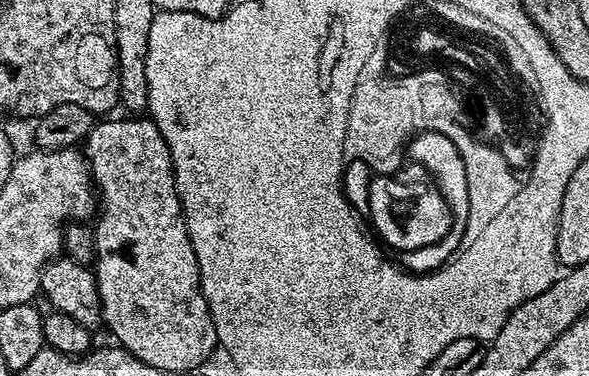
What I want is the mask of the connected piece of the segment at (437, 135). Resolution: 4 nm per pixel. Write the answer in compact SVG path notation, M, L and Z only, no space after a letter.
M429 129L422 130L413 135L411 140L408 141L405 151L410 160L412 158L435 177L436 182L434 181L434 184L448 203L452 215L452 223L448 234L441 240L420 249L398 252L397 263L400 268L406 270L408 273L434 273L436 270L443 268L454 257L467 229L467 221L469 219L469 191L465 165L463 165L463 157L461 157L457 147L455 147L450 134L446 132L443 134L439 131L429 131Z

